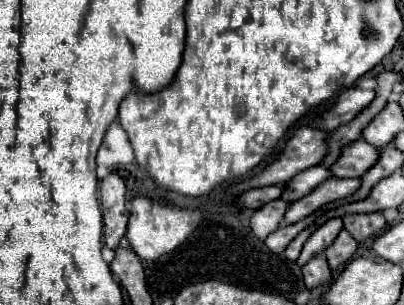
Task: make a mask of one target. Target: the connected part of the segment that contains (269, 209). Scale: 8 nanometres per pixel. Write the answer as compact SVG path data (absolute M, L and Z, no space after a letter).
M275 199L275 201L263 205L259 211L255 211L249 221L253 235L257 235L257 239L263 241L271 231L275 231L279 227L285 209L287 209L287 201Z

